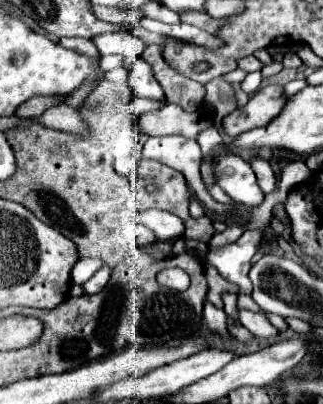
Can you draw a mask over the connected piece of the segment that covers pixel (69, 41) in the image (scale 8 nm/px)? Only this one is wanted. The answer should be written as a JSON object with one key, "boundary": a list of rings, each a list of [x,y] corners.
{"boundary":[[[61,37],[59,43],[61,43],[63,47],[67,47],[67,49],[75,49],[75,51],[79,51],[79,53],[83,53],[83,55],[89,55],[89,57],[97,57],[97,55],[99,55],[99,51],[97,51],[97,47],[95,47],[95,43],[93,43],[91,39]]]}

